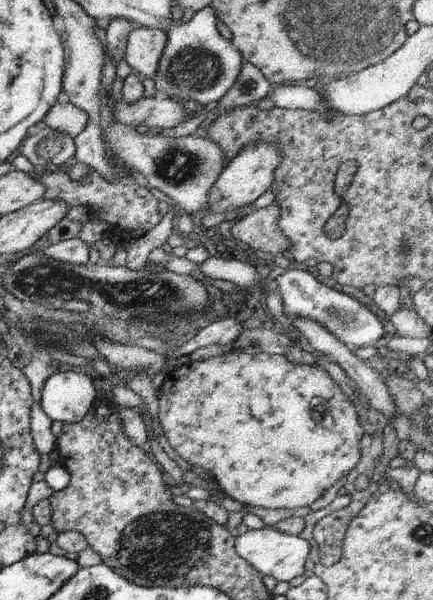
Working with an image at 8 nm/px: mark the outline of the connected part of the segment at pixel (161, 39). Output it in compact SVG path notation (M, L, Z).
M139 27L130 30L126 40L126 62L141 76L152 79L158 72L158 62L164 52L166 38L166 32L158 29Z

